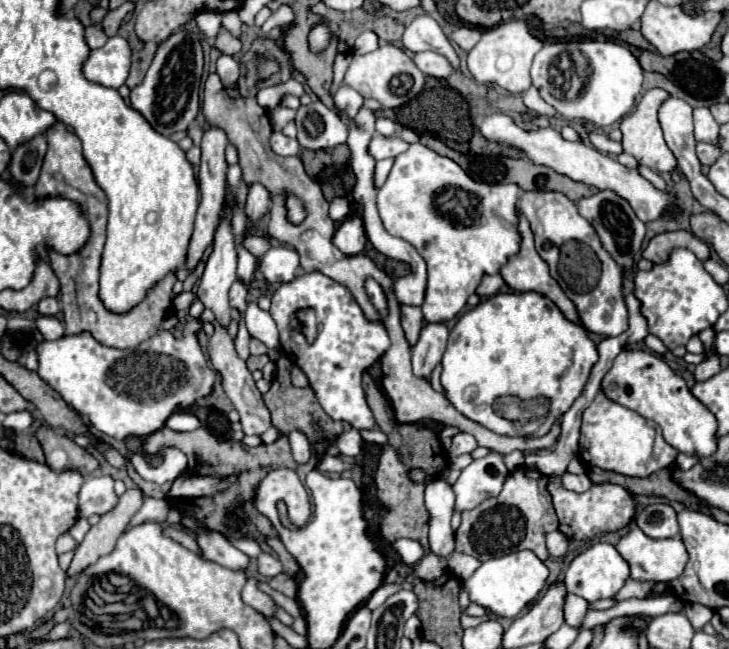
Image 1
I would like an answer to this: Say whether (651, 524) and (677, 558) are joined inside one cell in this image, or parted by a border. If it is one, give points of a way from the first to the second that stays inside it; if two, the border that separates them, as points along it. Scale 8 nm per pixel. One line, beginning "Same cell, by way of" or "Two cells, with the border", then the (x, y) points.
Two cells, with the border (634, 521), (643, 530), (643, 533), (645, 533), (645, 535), (649, 535), (649, 537), (654, 537), (655, 539), (668, 539), (671, 537), (680, 536)

